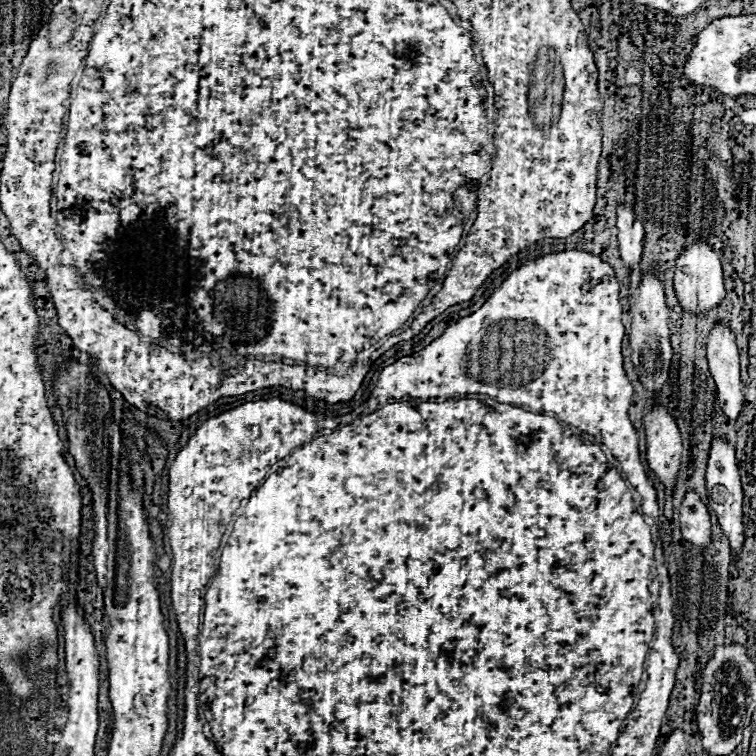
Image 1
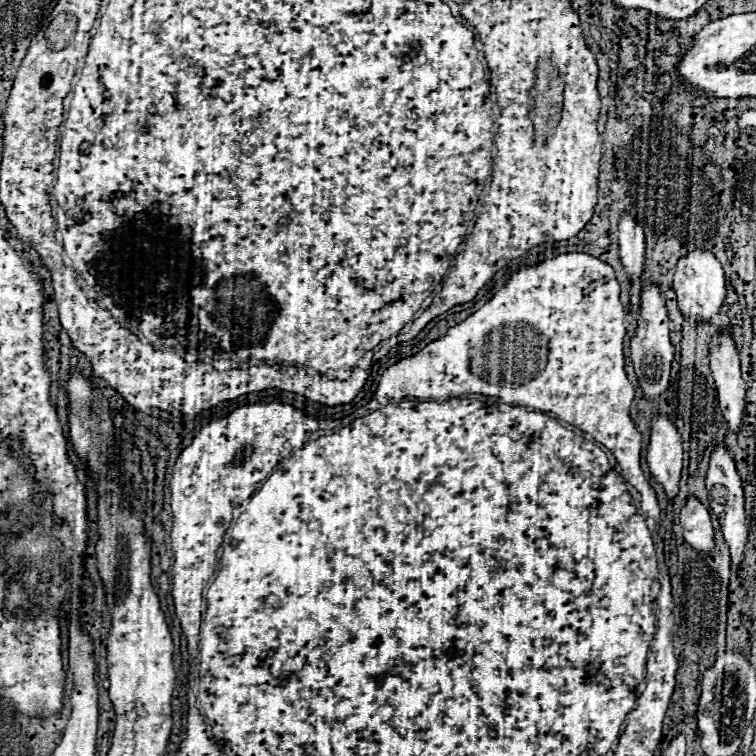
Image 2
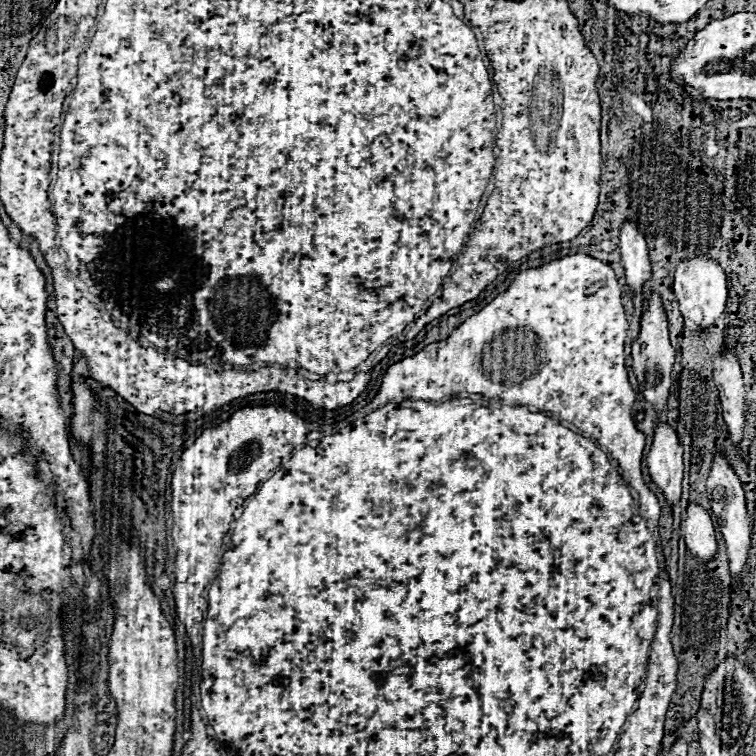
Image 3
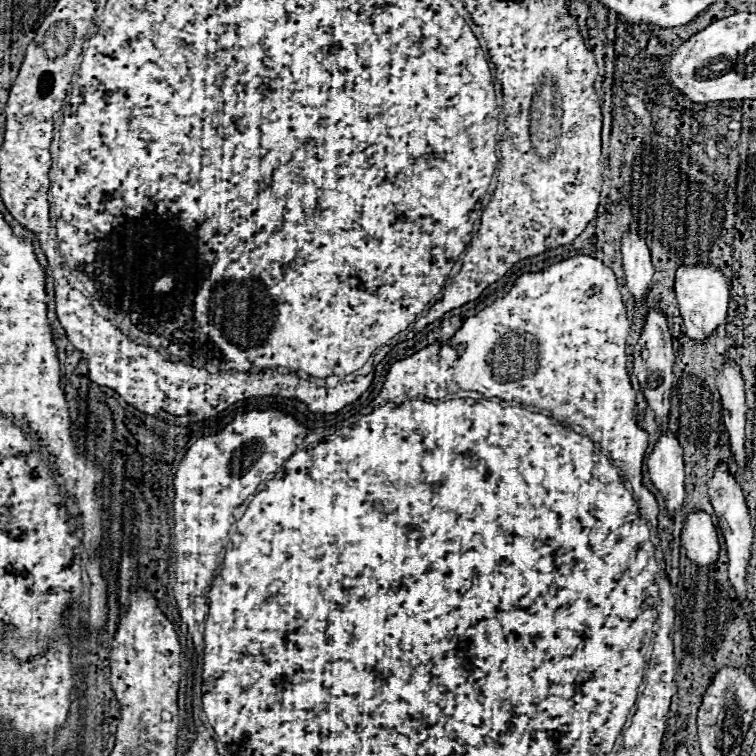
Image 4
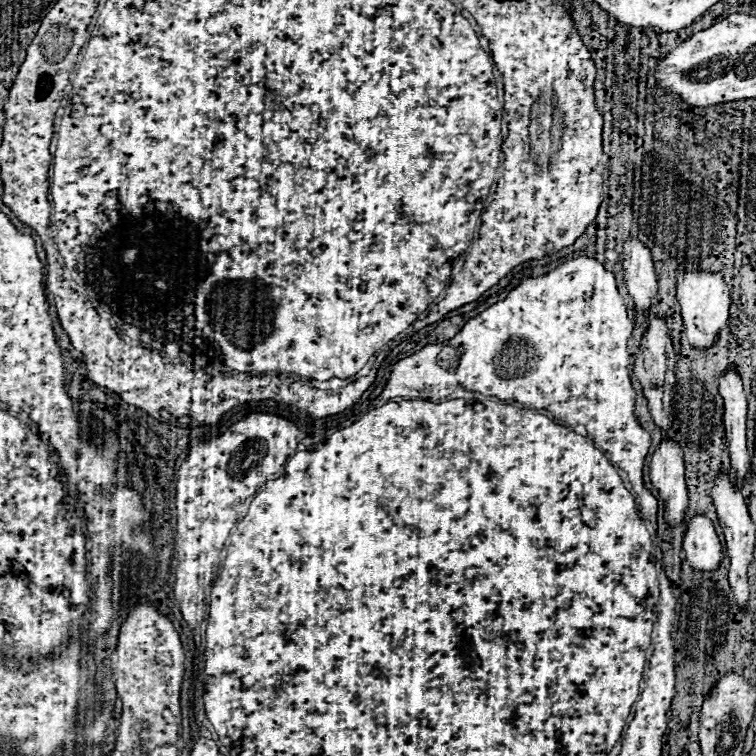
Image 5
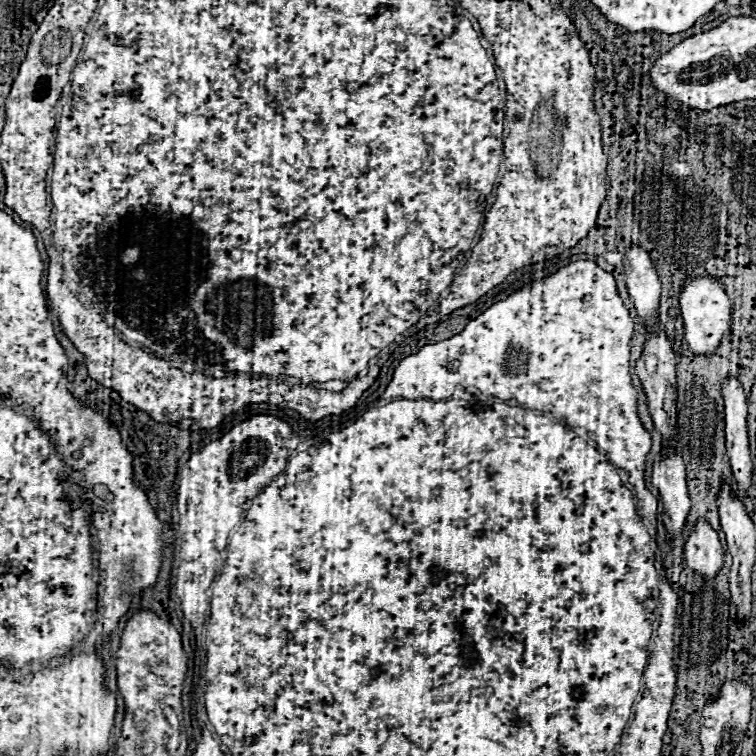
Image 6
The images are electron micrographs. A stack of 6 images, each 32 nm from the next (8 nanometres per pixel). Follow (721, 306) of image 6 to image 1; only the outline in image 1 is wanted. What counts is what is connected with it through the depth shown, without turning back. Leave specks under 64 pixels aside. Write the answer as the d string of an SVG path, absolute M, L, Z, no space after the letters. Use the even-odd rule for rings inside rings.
M704 242L688 246L676 260L676 272L674 272L674 290L678 296L680 306L686 312L692 314L708 314L718 310L720 302L724 300L724 276L722 276L722 266L718 260L718 254L710 250Z

